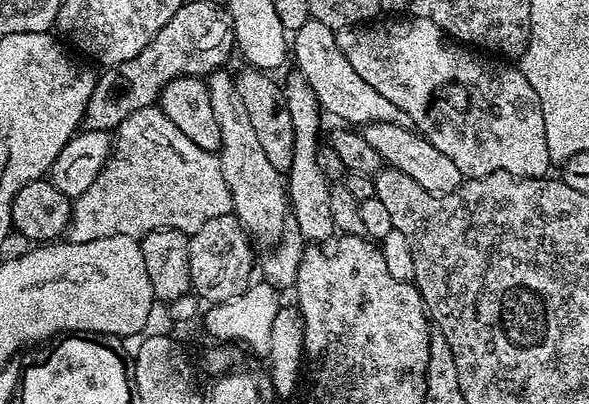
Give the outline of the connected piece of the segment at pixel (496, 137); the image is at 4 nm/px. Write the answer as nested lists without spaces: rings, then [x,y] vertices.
[[[404,16],[399,20],[384,20],[381,26],[372,25],[376,24],[357,24],[348,27],[347,30],[335,31],[338,46],[349,58],[350,64],[354,66],[354,71],[358,72],[363,80],[370,84],[371,88],[376,89],[382,96],[390,100],[391,104],[396,105],[402,113],[406,114],[411,125],[423,134],[426,140],[430,140],[430,144],[434,144],[434,148],[438,148],[438,152],[450,156],[450,160],[454,160],[454,164],[458,164],[458,168],[465,176],[468,178],[485,178],[487,174],[506,172],[521,179],[542,178],[549,173],[550,159],[546,148],[546,124],[542,124],[542,108],[538,104],[538,92],[534,92],[534,88],[530,88],[530,80],[526,80],[526,76],[521,70],[507,61],[497,60],[495,57],[485,56],[480,52],[473,52],[460,44],[453,44],[446,37],[444,31],[438,28],[438,24],[425,18]]]

